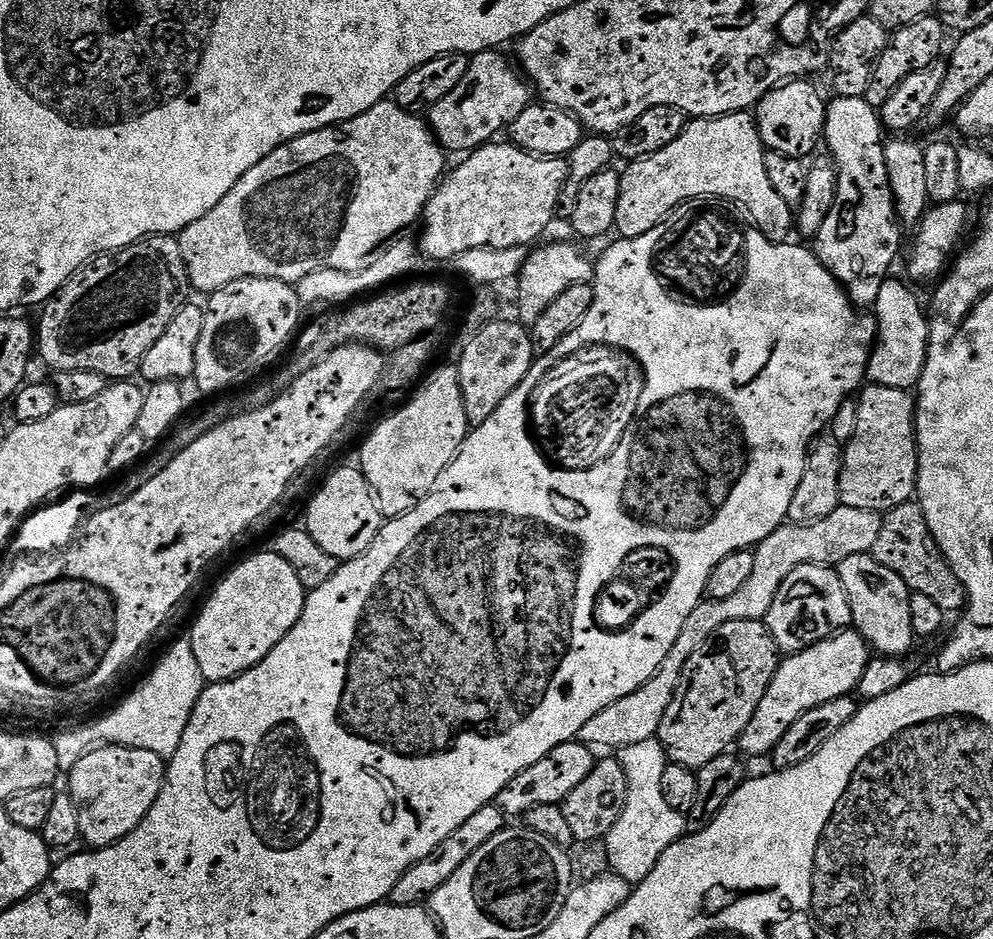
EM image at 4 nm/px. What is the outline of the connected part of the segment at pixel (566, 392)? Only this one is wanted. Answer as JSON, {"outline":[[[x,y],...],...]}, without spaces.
{"outline":[[[619,350],[601,352],[604,353],[594,360],[584,360],[581,364],[573,363],[568,366],[573,366],[573,368],[565,367],[557,371],[537,388],[536,395],[530,404],[530,424],[534,429],[534,436],[539,447],[557,465],[569,470],[593,468],[594,465],[608,459],[608,455],[620,445],[624,431],[636,419],[636,411],[642,398],[644,370],[639,362],[633,356]]]}

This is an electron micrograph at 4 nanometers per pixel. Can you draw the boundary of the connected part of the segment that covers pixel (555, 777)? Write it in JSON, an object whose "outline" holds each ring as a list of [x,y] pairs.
{"outline":[[[579,739],[554,746],[554,750],[549,756],[542,758],[542,762],[534,762],[530,770],[522,770],[518,778],[510,778],[510,782],[502,786],[494,803],[508,818],[523,817],[524,812],[534,806],[563,805],[564,800],[570,798],[573,790],[590,775],[590,770],[594,770],[597,759],[597,753],[589,745],[581,744]]]}

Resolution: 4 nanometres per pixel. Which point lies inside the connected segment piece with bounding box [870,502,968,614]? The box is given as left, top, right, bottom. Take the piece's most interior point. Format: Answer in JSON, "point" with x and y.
{"point":[905,545]}

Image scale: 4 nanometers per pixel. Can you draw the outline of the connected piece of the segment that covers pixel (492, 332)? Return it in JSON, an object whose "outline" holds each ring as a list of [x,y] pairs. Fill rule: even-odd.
{"outline":[[[500,318],[495,323],[486,325],[464,348],[458,367],[462,402],[469,425],[486,422],[486,418],[490,418],[490,414],[494,414],[494,410],[498,410],[498,406],[506,402],[506,397],[516,389],[518,382],[522,382],[526,374],[530,374],[534,359],[532,333],[523,323],[513,320]]]}

